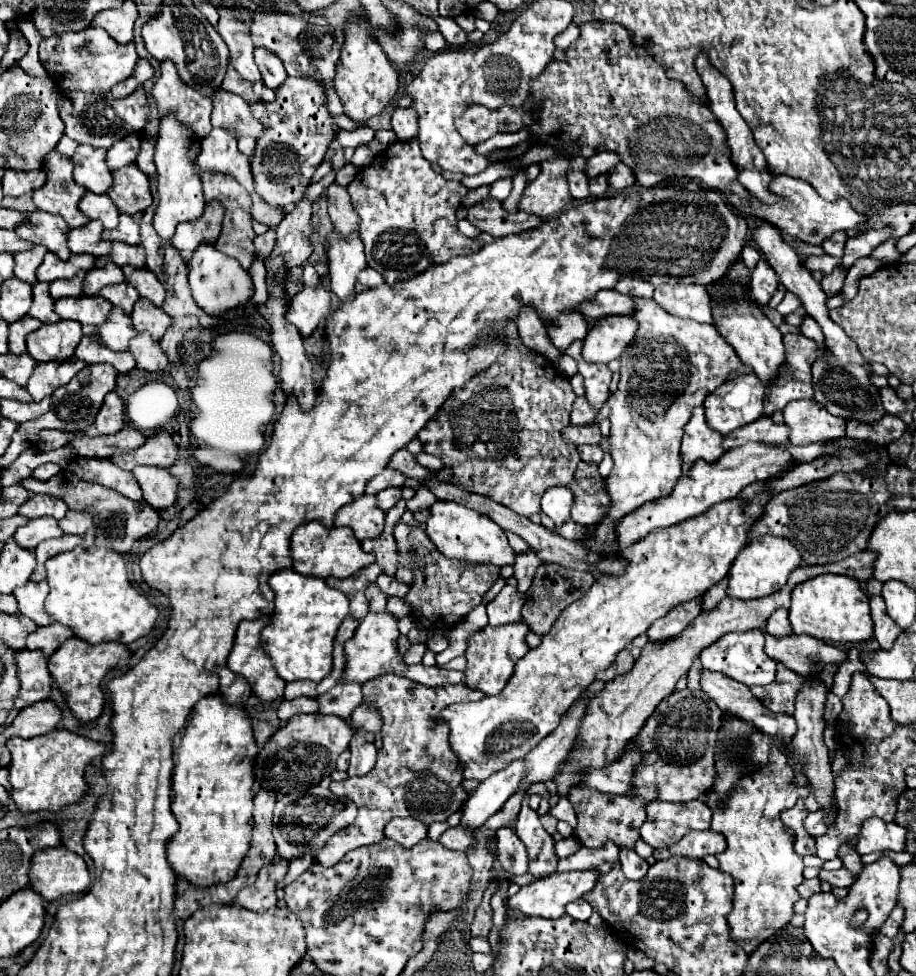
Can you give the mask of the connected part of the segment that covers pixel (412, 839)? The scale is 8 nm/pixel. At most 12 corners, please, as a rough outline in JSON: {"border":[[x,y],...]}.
{"border":[[394,817],[388,839],[412,847],[426,837],[428,825],[414,817]]}

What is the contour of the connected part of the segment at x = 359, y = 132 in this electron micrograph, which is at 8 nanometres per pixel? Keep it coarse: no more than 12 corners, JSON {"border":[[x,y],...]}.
{"border":[[338,129],[336,141],[342,147],[358,147],[370,141],[368,129]]}

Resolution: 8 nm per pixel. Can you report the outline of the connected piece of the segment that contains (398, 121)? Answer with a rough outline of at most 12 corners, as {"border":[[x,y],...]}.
{"border":[[396,107],[392,129],[402,141],[418,135],[418,113]]}

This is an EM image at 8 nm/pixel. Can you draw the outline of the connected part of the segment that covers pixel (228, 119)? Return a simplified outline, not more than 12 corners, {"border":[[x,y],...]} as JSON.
{"border":[[226,89],[212,97],[212,127],[258,137],[248,103]]}

